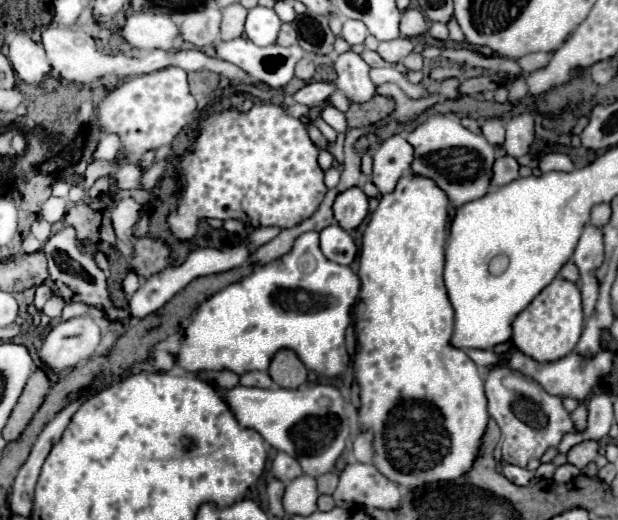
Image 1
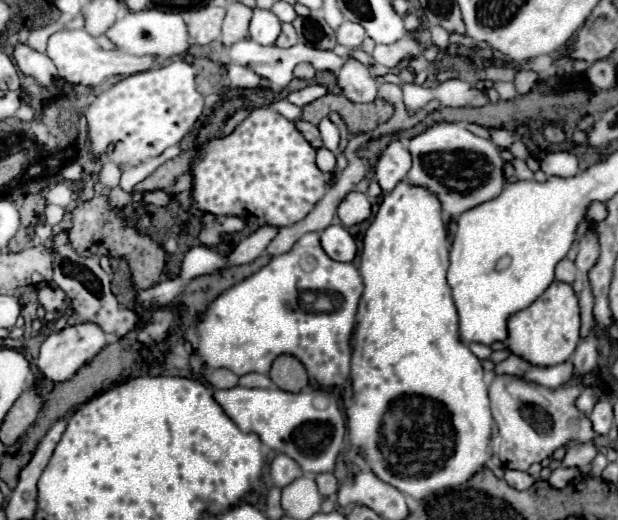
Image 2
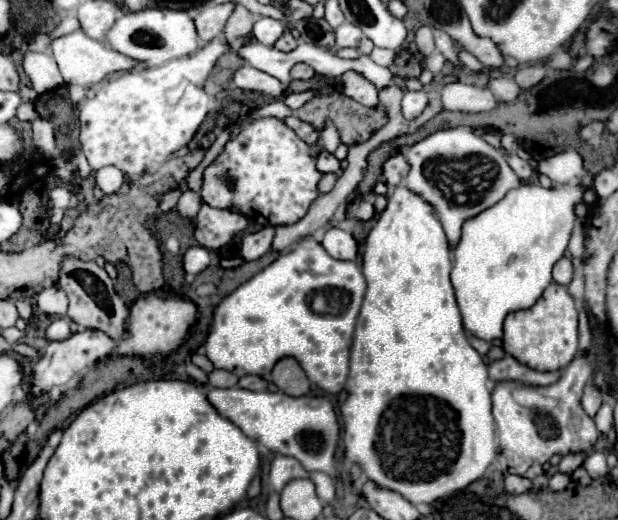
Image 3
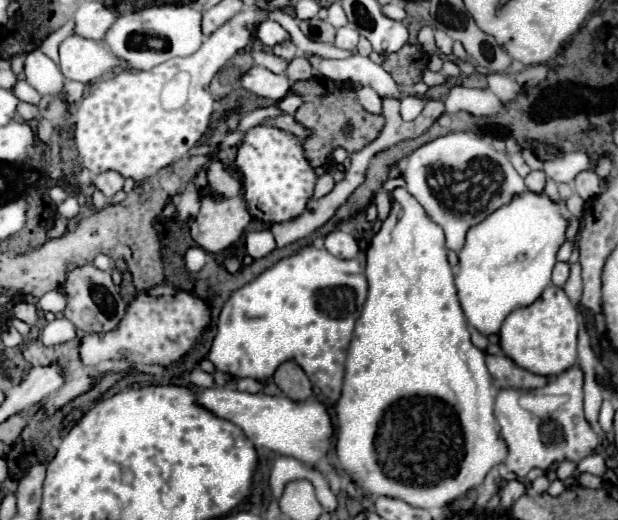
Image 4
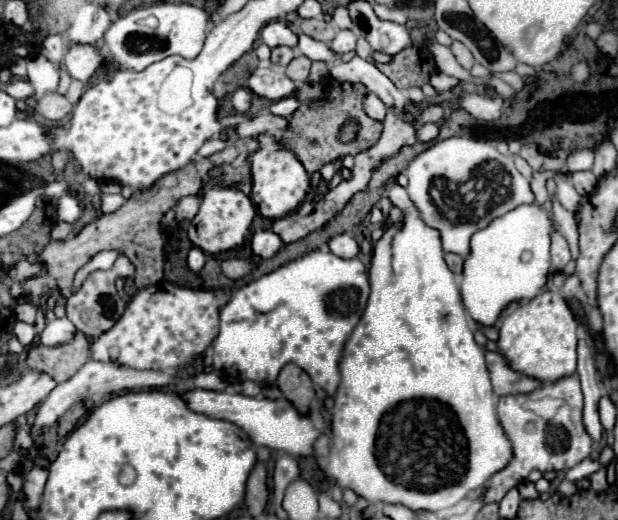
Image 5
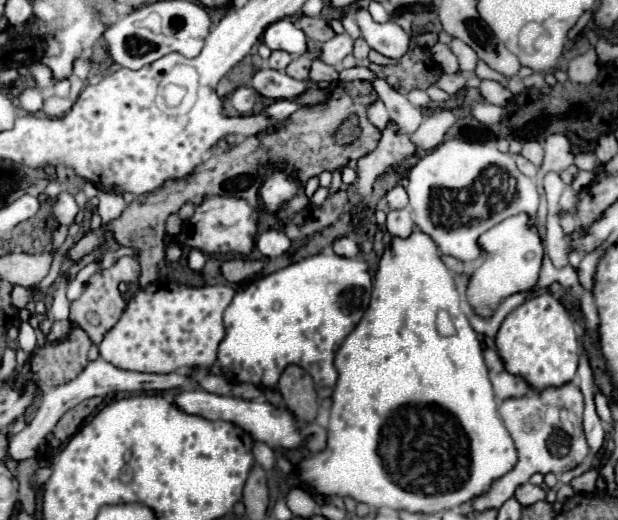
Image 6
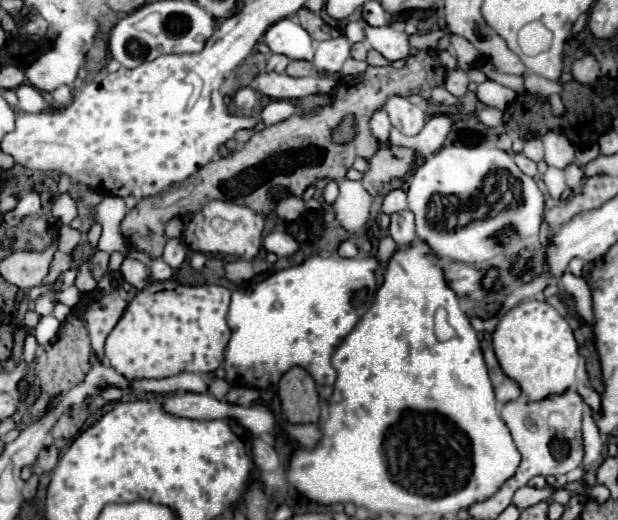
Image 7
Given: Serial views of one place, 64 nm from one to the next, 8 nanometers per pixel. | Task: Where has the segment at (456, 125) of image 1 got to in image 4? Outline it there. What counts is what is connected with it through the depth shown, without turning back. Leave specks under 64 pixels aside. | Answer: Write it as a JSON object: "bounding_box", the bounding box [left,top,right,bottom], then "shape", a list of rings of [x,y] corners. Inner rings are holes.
{"bounding_box":[400,132,526,252],"shape":[[[452,132],[414,150],[400,164],[406,178],[406,190],[420,202],[428,218],[442,226],[446,248],[460,252],[466,232],[480,224],[488,214],[512,202],[514,196],[526,192],[524,178],[514,170],[510,158],[496,152],[474,132]]]}

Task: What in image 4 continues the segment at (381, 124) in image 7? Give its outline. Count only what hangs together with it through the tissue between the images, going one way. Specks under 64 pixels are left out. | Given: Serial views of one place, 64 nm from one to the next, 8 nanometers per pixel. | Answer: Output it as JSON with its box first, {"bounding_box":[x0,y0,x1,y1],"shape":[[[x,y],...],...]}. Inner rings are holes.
{"bounding_box":[356,88,382,114],"shape":[[[356,88],[358,94],[358,102],[370,112],[370,114],[382,114],[382,98],[376,96],[376,92],[372,92],[372,88]]]}

